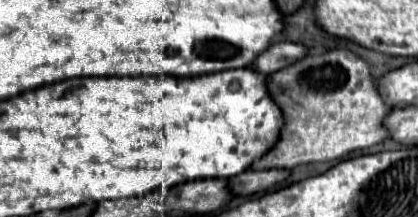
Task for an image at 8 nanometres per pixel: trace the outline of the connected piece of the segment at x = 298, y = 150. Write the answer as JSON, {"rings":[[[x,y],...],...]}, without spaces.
{"rings":[[[334,49],[324,55],[308,55],[306,59],[268,75],[268,81],[272,97],[276,97],[278,105],[282,105],[286,125],[282,129],[282,141],[278,141],[278,145],[270,149],[270,153],[266,153],[262,161],[256,161],[254,169],[274,169],[274,167],[292,169],[304,163],[336,161],[356,149],[380,145],[390,137],[384,119],[394,107],[382,99],[378,91],[378,79],[372,75],[372,65],[348,49]]]}

